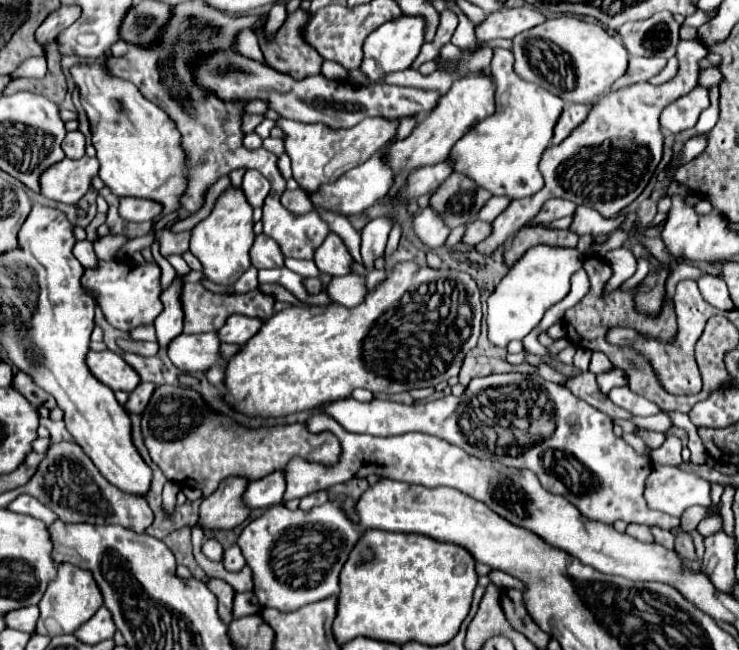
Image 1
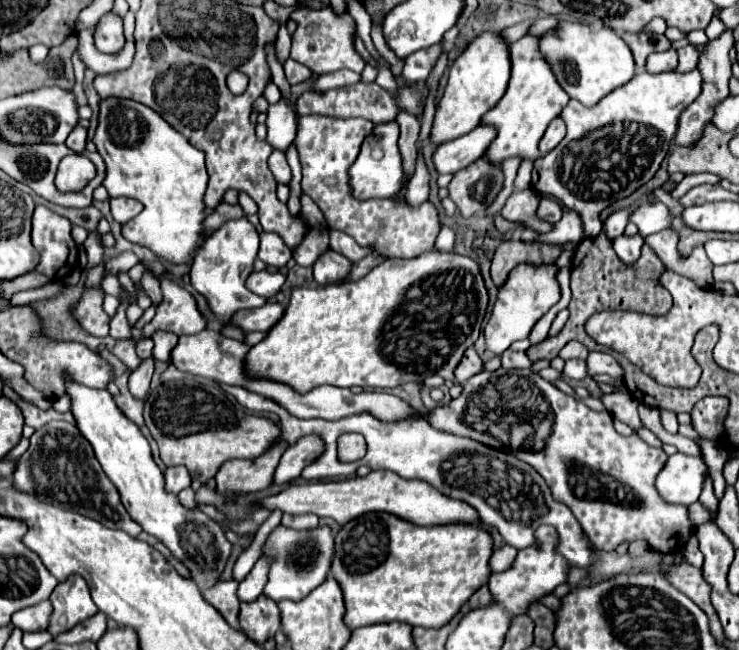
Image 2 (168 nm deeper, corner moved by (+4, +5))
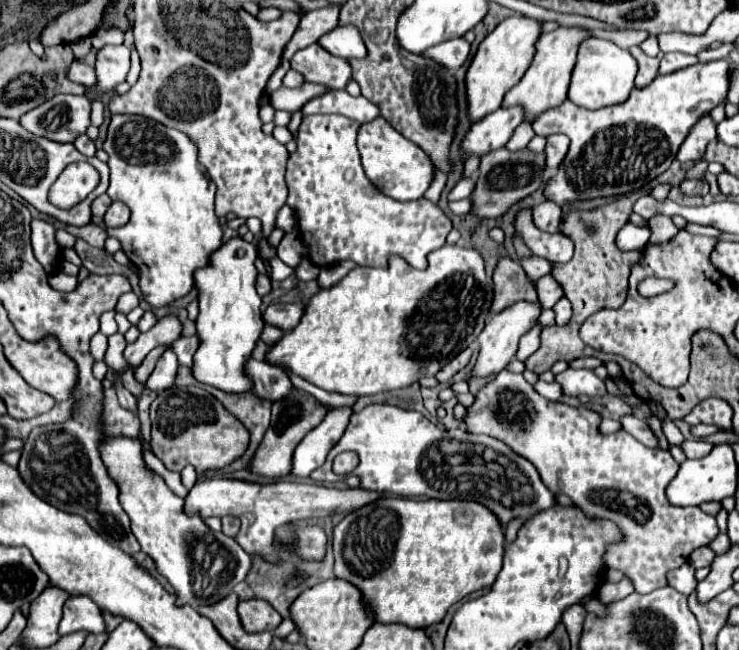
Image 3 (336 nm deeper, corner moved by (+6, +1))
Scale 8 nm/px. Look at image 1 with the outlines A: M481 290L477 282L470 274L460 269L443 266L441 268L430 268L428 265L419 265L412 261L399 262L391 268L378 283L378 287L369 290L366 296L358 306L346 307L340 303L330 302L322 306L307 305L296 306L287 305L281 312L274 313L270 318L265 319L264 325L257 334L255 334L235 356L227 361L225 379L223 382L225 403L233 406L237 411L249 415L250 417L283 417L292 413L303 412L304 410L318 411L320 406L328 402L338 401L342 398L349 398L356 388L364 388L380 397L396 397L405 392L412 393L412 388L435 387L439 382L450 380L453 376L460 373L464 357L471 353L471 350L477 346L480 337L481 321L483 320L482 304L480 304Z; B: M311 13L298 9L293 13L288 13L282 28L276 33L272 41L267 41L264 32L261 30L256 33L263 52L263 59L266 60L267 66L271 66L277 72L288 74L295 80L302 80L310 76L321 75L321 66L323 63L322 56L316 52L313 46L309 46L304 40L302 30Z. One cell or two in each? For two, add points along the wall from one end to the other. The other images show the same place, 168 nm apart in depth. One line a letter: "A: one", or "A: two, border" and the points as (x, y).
A: one
B: one

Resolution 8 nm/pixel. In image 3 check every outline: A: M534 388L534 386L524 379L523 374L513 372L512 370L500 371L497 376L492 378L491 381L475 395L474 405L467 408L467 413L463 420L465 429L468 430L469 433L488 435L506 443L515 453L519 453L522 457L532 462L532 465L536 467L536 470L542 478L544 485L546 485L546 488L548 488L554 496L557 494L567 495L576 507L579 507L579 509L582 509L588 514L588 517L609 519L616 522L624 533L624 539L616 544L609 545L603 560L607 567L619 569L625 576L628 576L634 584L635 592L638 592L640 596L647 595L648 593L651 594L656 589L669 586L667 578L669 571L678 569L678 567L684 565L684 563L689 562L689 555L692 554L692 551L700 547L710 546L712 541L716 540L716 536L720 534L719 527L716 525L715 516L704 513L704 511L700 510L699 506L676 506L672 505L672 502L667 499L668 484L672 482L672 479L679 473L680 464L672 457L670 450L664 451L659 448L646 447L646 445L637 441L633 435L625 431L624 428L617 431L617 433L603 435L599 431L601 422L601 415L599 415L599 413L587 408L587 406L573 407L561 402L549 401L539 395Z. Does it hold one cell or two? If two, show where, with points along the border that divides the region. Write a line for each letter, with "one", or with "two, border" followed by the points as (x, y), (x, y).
A: one

